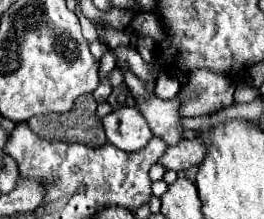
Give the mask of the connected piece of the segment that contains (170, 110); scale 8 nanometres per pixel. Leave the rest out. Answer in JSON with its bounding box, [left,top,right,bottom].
[138,85,184,147]

